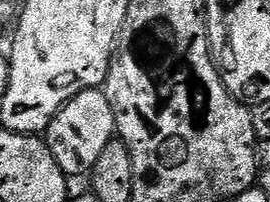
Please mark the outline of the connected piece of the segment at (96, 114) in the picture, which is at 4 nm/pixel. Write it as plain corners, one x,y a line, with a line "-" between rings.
96,88
71,98
53,117
49,129
44,133
43,139
48,144
55,162
65,171
66,177
81,176
92,173
95,162
99,162
99,154
107,142
115,138
115,114
111,110
111,102
107,102
104,91

